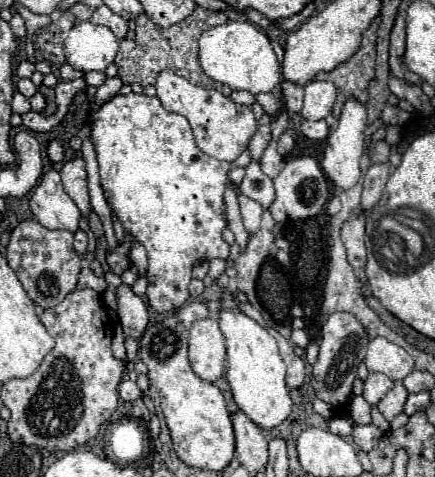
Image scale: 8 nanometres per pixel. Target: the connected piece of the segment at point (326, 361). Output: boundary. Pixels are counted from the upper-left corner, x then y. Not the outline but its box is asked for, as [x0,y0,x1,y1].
[313,311,367,405]

